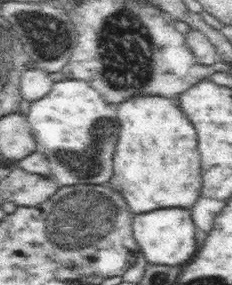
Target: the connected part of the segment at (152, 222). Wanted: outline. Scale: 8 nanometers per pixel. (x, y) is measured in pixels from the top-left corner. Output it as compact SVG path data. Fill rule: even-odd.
M159 209L133 217L133 238L149 264L179 266L192 260L198 249L191 214L183 209Z

